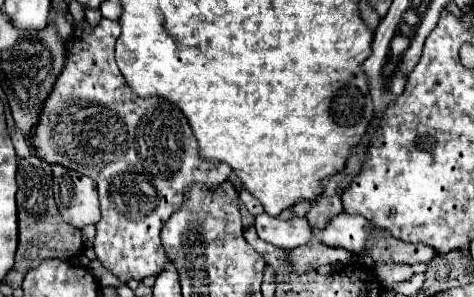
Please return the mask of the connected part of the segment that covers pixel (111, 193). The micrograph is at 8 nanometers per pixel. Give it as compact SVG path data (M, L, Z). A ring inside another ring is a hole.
M102 17L96 27L90 27L86 19L80 23L78 31L72 33L72 43L66 47L68 59L64 71L60 73L60 79L56 81L44 111L40 113L40 123L36 125L32 143L36 143L36 155L46 163L64 165L96 181L102 209L102 219L96 223L94 241L98 261L102 261L104 267L110 269L120 281L142 281L150 275L158 275L168 263L160 243L160 229L182 205L184 189L192 183L206 183L206 187L216 187L228 179L232 169L228 163L208 163L206 159L200 159L192 127L188 127L188 119L184 119L184 113L174 103L168 103L160 97L140 99L128 87L114 59L114 45L118 37L118 21Z

